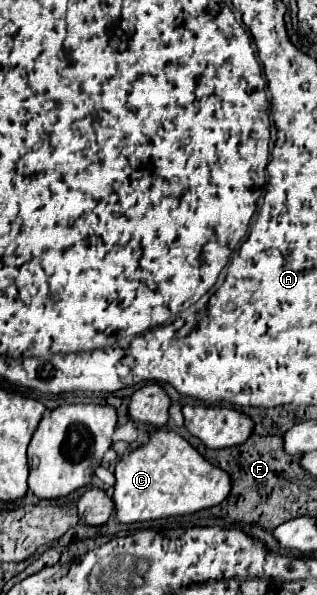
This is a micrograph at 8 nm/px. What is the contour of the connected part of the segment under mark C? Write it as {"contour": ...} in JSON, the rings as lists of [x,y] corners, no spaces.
{"contour":[[[156,429],[150,433],[148,443],[118,461],[114,503],[120,523],[138,523],[214,507],[228,497],[230,487],[230,475],[208,463],[186,439],[174,431]]]}

